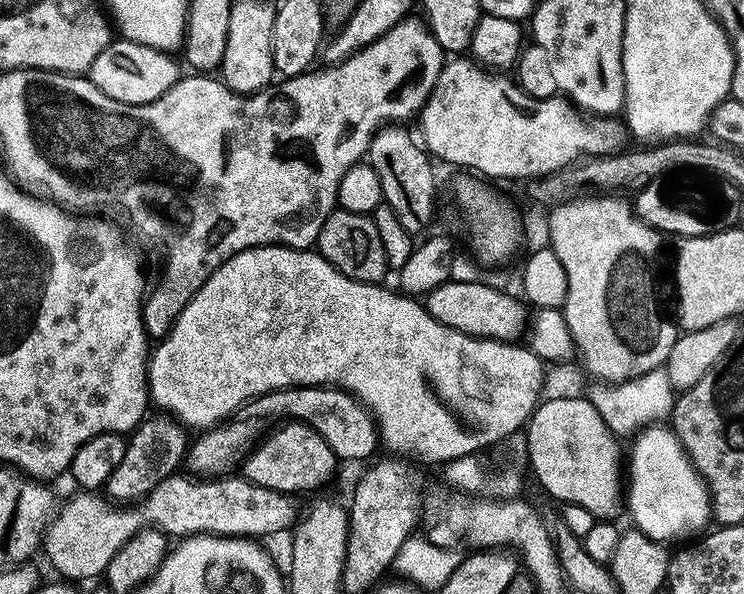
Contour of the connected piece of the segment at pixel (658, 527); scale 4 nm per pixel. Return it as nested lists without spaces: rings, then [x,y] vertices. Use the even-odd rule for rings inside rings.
[[[662,424],[649,425],[633,442],[630,488],[626,490],[626,508],[632,514],[631,523],[650,539],[661,543],[692,532],[703,533],[712,516],[710,493],[675,431]]]

